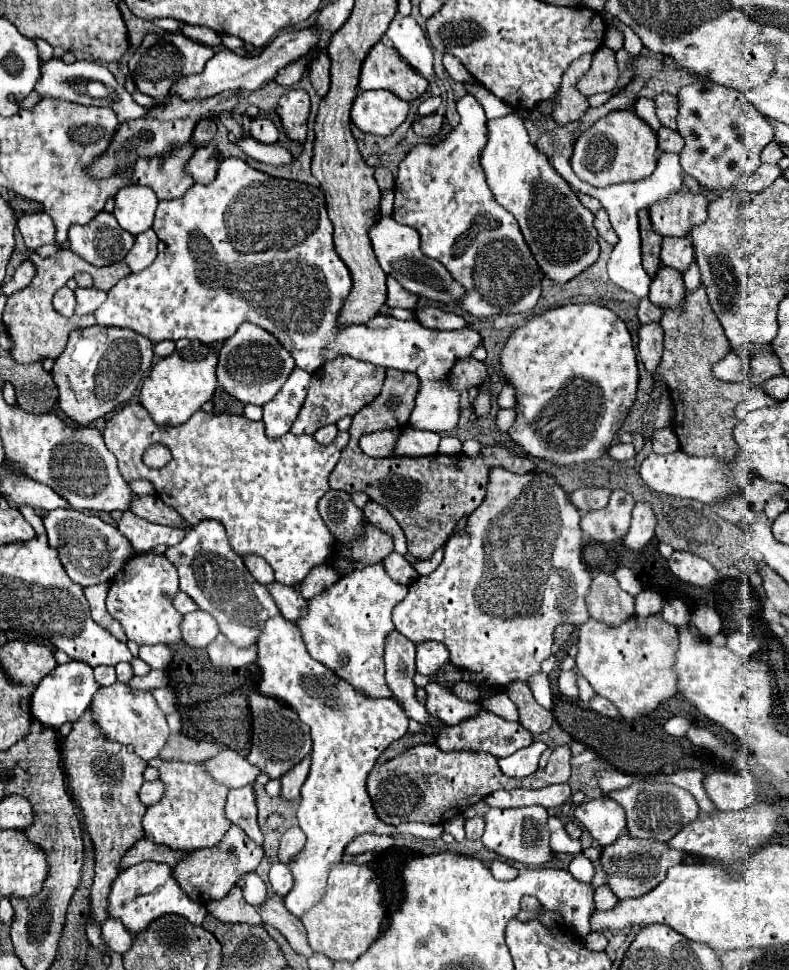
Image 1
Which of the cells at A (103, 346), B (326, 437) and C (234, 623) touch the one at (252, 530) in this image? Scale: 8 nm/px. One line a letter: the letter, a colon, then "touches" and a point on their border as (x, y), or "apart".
A: touches (123, 403)
B: touches (323, 443)
C: touches (225, 532)

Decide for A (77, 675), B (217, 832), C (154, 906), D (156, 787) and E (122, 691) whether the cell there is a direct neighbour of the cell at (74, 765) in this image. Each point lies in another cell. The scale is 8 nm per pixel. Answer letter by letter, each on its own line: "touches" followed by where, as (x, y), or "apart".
A: touches (80, 716)
B: touches (141, 822)
C: touches (108, 894)
D: touches (138, 796)
E: touches (101, 730)

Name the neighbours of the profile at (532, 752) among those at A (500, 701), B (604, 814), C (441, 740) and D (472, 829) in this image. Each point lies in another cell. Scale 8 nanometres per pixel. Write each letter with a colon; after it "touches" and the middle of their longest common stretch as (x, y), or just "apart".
A: apart
B: apart
C: touches (515, 751)
D: apart

